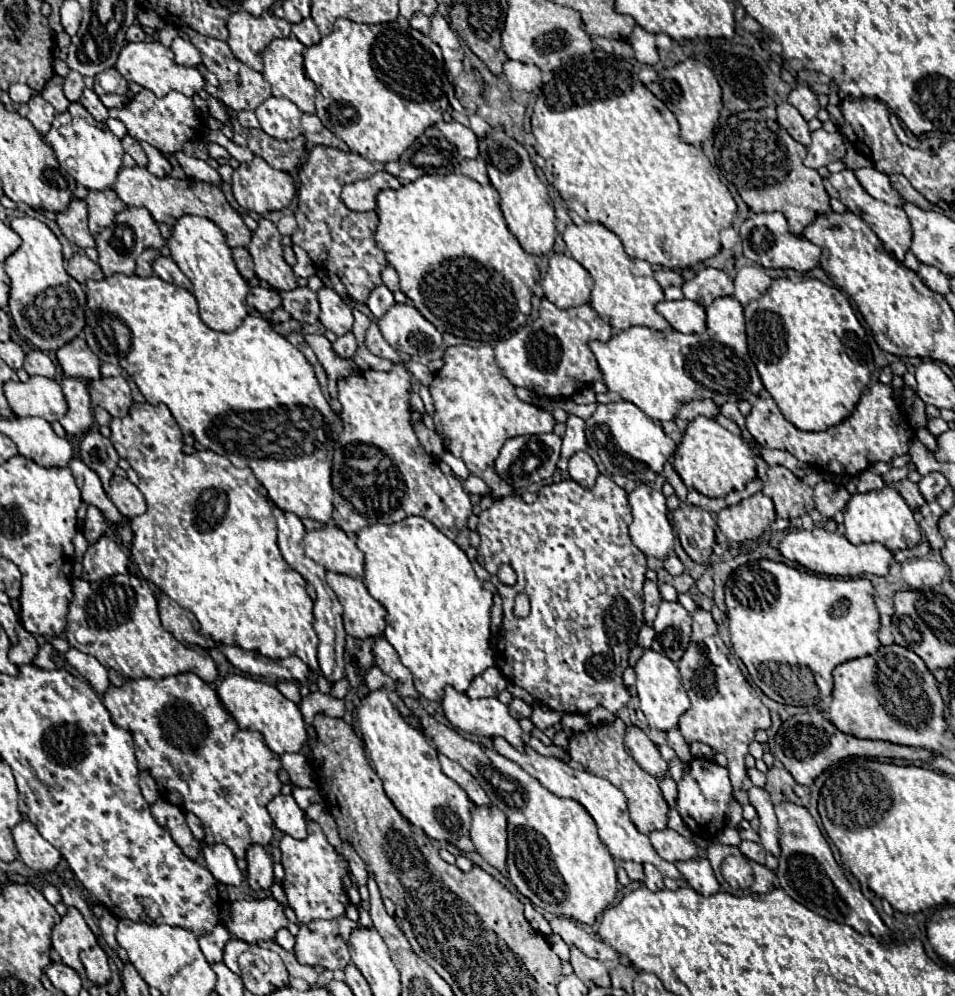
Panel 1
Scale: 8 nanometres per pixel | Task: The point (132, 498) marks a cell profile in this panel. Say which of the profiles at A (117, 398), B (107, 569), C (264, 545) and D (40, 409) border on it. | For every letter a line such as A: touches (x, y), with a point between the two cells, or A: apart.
A: apart
B: apart
C: touches (145, 502)
D: apart

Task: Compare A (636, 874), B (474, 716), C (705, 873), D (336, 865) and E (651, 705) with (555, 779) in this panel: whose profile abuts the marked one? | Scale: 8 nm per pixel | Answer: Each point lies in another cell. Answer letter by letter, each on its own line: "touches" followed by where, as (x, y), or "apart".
A: touches (631, 861)
B: touches (510, 743)
C: touches (680, 872)
D: apart
E: apart

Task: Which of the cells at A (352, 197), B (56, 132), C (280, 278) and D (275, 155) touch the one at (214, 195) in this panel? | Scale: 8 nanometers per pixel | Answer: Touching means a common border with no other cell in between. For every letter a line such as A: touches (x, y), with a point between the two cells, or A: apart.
A: apart
B: touches (116, 177)
C: touches (250, 240)
D: apart

